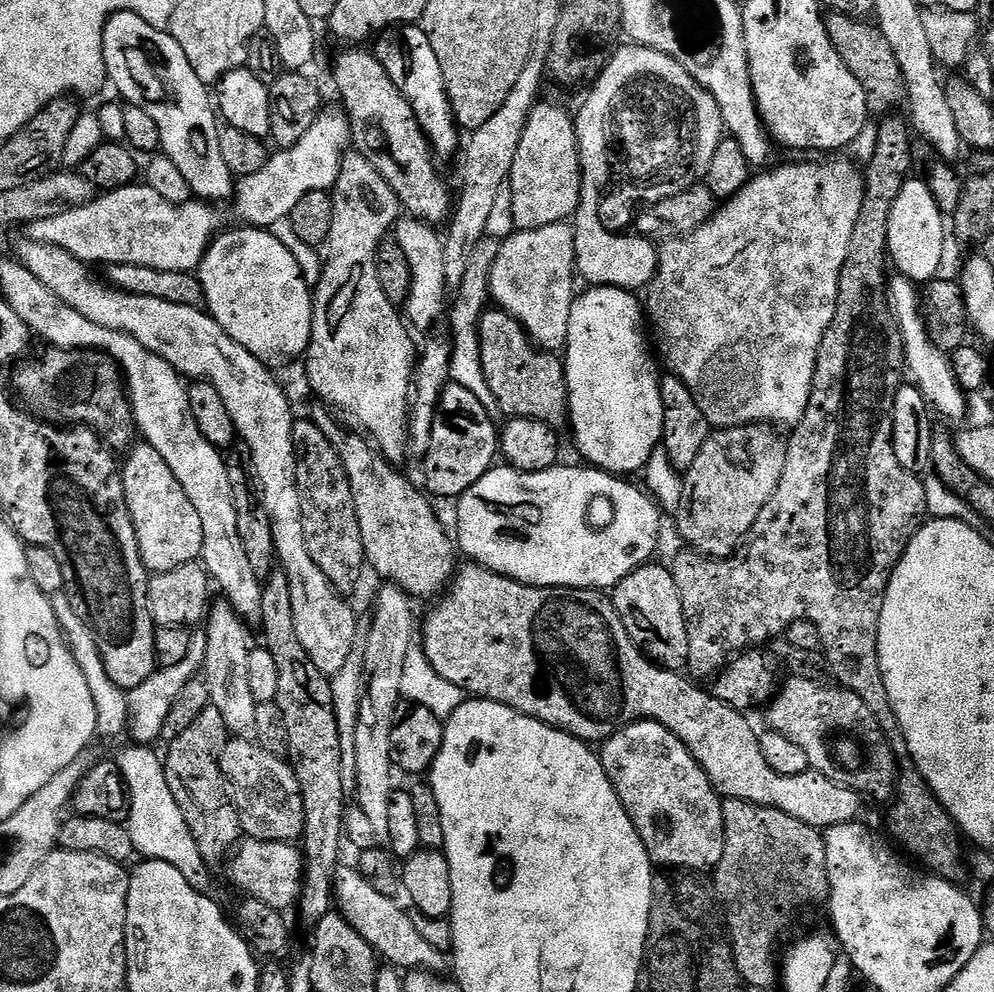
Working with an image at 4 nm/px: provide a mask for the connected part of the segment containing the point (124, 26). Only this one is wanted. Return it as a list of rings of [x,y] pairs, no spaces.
[[[130,10],[113,13],[112,16],[109,17],[103,32],[103,61],[106,62],[107,74],[111,87],[114,86],[116,88],[117,92],[125,99],[124,102],[127,105],[138,106],[140,109],[145,110],[146,114],[150,115],[150,118],[154,119],[155,125],[158,126],[160,148],[163,155],[170,157],[171,161],[174,162],[174,166],[181,171],[182,178],[185,178],[186,182],[188,182],[188,186],[190,186],[193,195],[197,199],[206,202],[226,199],[229,201],[235,195],[236,180],[226,163],[226,158],[222,155],[222,124],[214,101],[213,93],[211,96],[211,89],[209,88],[209,85],[202,82],[200,77],[198,77],[198,74],[195,73],[193,66],[190,64],[189,58],[186,57],[186,52],[183,50],[182,46],[179,45],[178,41],[174,39],[172,34],[157,25],[146,22],[144,18],[138,14],[134,14]]]

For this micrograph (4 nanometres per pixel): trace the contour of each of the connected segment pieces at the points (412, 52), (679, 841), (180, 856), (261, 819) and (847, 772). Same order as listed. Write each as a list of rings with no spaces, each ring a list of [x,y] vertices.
[[[408,26],[403,32],[408,56],[404,52],[396,52],[400,48],[398,41],[388,40],[376,48],[377,54],[380,55],[379,63],[392,77],[392,83],[410,102],[420,128],[432,146],[433,153],[445,152],[446,155],[455,157],[462,144],[462,135],[460,136],[461,129],[458,127],[456,113],[452,111],[448,90],[444,87],[444,71],[438,62],[438,54],[434,54],[434,46],[423,27]]]
[[[638,720],[603,741],[598,755],[620,801],[626,806],[638,834],[657,865],[693,868],[696,872],[716,869],[724,854],[724,806],[712,779],[700,769],[692,752],[657,720]]]
[[[132,744],[130,746],[131,746],[130,748],[124,749],[119,754],[117,760],[114,761],[114,764],[115,764],[115,767],[117,768],[117,771],[120,773],[120,775],[122,777],[124,777],[125,787],[129,791],[129,813],[126,817],[126,821],[125,821],[124,825],[125,825],[127,832],[130,834],[133,849],[138,850],[139,855],[141,852],[141,854],[142,854],[141,857],[143,859],[162,861],[162,862],[166,862],[168,865],[174,866],[174,868],[176,870],[181,871],[182,876],[184,878],[186,878],[186,880],[188,882],[190,882],[190,884],[193,885],[195,888],[198,888],[201,890],[208,890],[208,887],[210,887],[212,884],[212,878],[208,874],[208,872],[210,872],[210,870],[209,870],[208,865],[203,860],[203,857],[200,854],[200,850],[196,844],[196,840],[195,840],[193,833],[191,831],[191,828],[190,828],[189,817],[185,816],[185,814],[184,814],[184,812],[183,812],[183,810],[182,810],[173,790],[172,790],[173,783],[172,783],[171,777],[165,767],[165,761],[161,758],[160,754],[158,756],[154,751],[152,751],[154,749],[152,749],[151,747],[148,747],[147,745]]]
[[[232,738],[226,758],[226,770],[234,782],[237,800],[247,813],[243,817],[243,831],[251,839],[296,842],[303,837],[304,793],[300,790],[300,779],[291,763],[279,760],[260,744]]]
[[[797,683],[785,688],[783,685],[767,705],[768,724],[772,727],[769,729],[775,735],[790,738],[794,746],[801,748],[819,775],[830,776],[836,784],[853,788],[865,797],[891,797],[892,783],[896,780],[896,756],[876,721],[874,708],[844,687]]]

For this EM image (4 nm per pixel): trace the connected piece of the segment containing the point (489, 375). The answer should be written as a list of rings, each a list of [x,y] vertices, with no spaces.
[[[499,310],[485,311],[480,320],[480,340],[481,340],[481,360],[482,380],[488,383],[490,391],[496,395],[496,400],[504,404],[508,400],[510,407],[516,411],[515,415],[520,418],[530,420],[542,420],[545,422],[557,422],[565,419],[568,407],[568,377],[564,375],[565,361],[560,360],[559,355],[548,350],[541,350],[532,343],[524,327],[512,316]]]

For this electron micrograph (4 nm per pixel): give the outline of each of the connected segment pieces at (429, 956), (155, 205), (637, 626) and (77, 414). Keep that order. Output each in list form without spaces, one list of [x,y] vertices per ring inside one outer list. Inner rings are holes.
[[[353,870],[342,876],[334,884],[334,900],[338,905],[339,915],[372,947],[377,957],[384,959],[385,956],[388,959],[385,961],[397,970],[419,970],[440,974],[447,964],[449,967],[449,957],[430,946],[422,935],[418,934],[412,916],[405,909],[390,902],[386,894],[378,894],[378,890],[374,890],[372,883],[359,871]]]
[[[129,186],[101,195],[78,210],[31,221],[27,225],[27,239],[66,250],[89,266],[133,264],[139,268],[192,274],[199,269],[210,247],[210,237],[220,224],[208,208],[211,207],[204,202],[176,207],[150,187]]]
[[[649,562],[637,568],[616,585],[610,599],[630,638],[635,644],[640,645],[653,661],[659,662],[668,670],[684,670],[680,668],[689,667],[692,659],[692,634],[688,627],[688,616],[684,613],[678,582],[674,582],[667,567],[659,568],[656,562]]]
[[[74,350],[48,351],[52,352],[45,354],[41,364],[19,365],[21,368],[16,372],[14,392],[23,407],[49,424],[87,426],[99,430],[109,445],[127,449],[128,439],[134,433],[134,419],[120,365],[103,354],[79,354]]]

